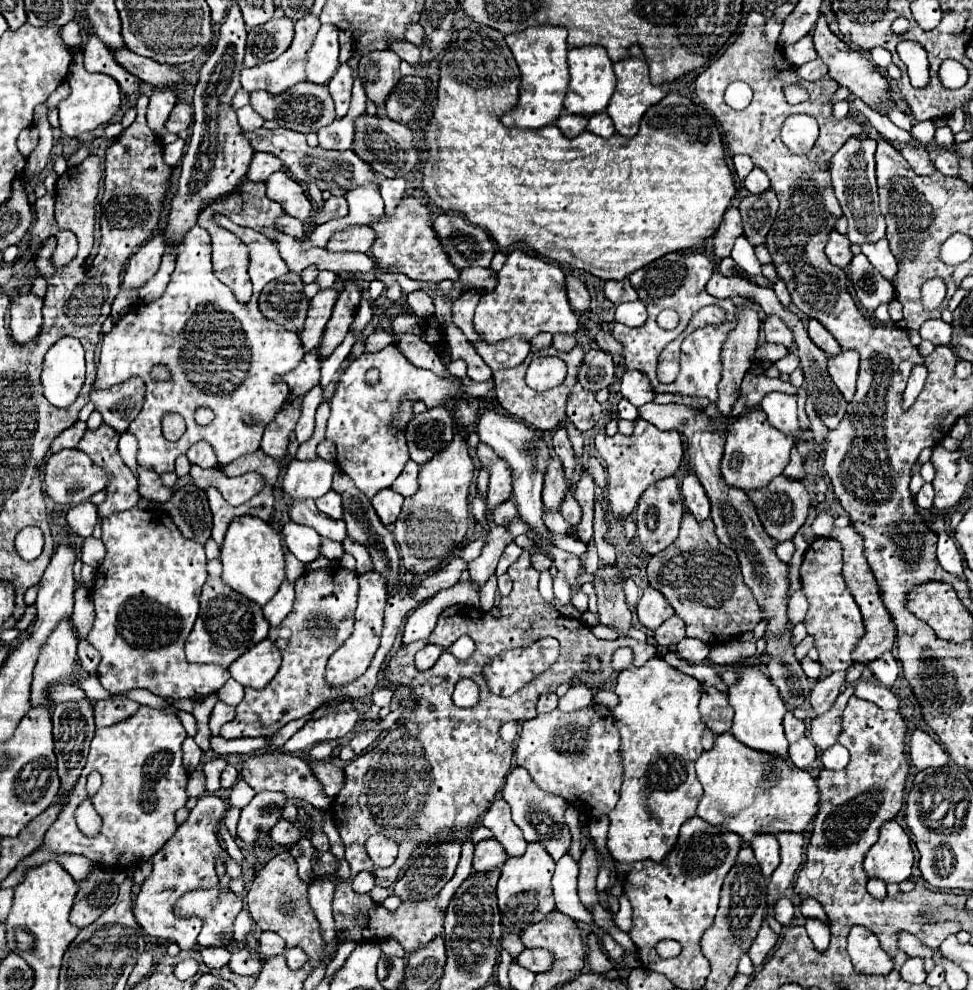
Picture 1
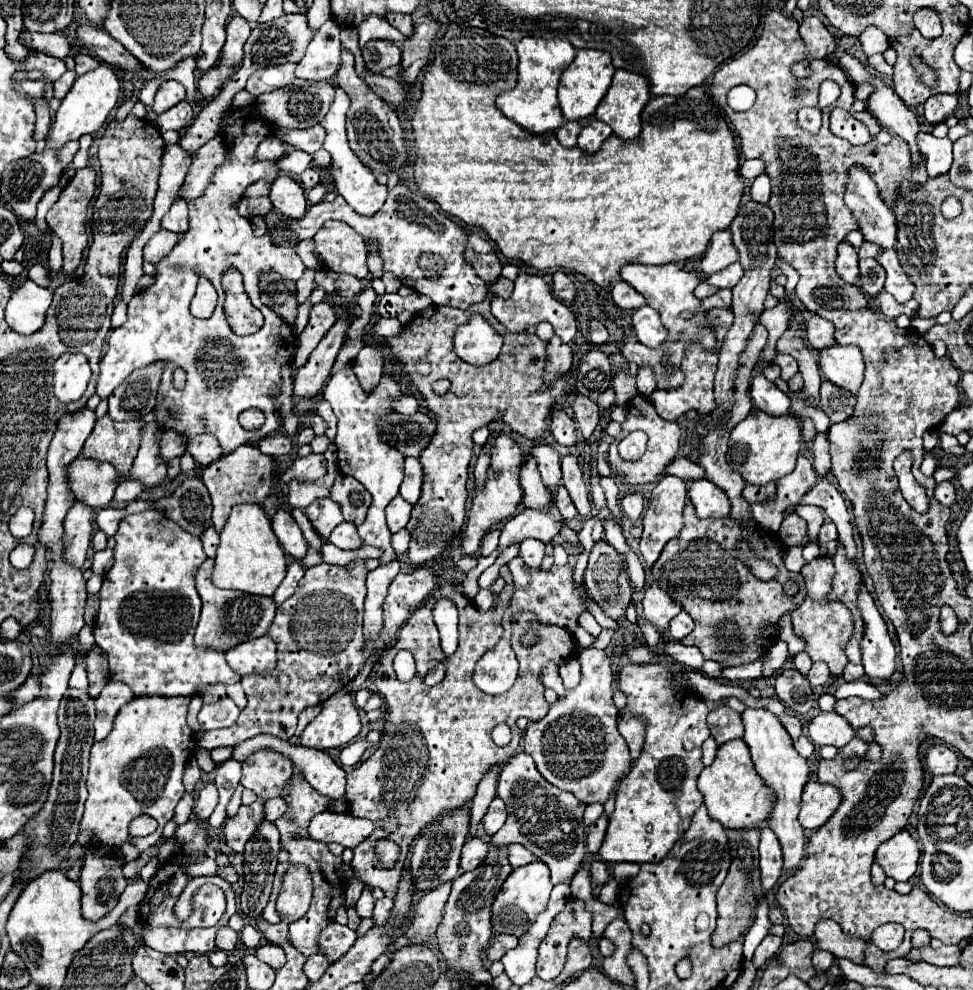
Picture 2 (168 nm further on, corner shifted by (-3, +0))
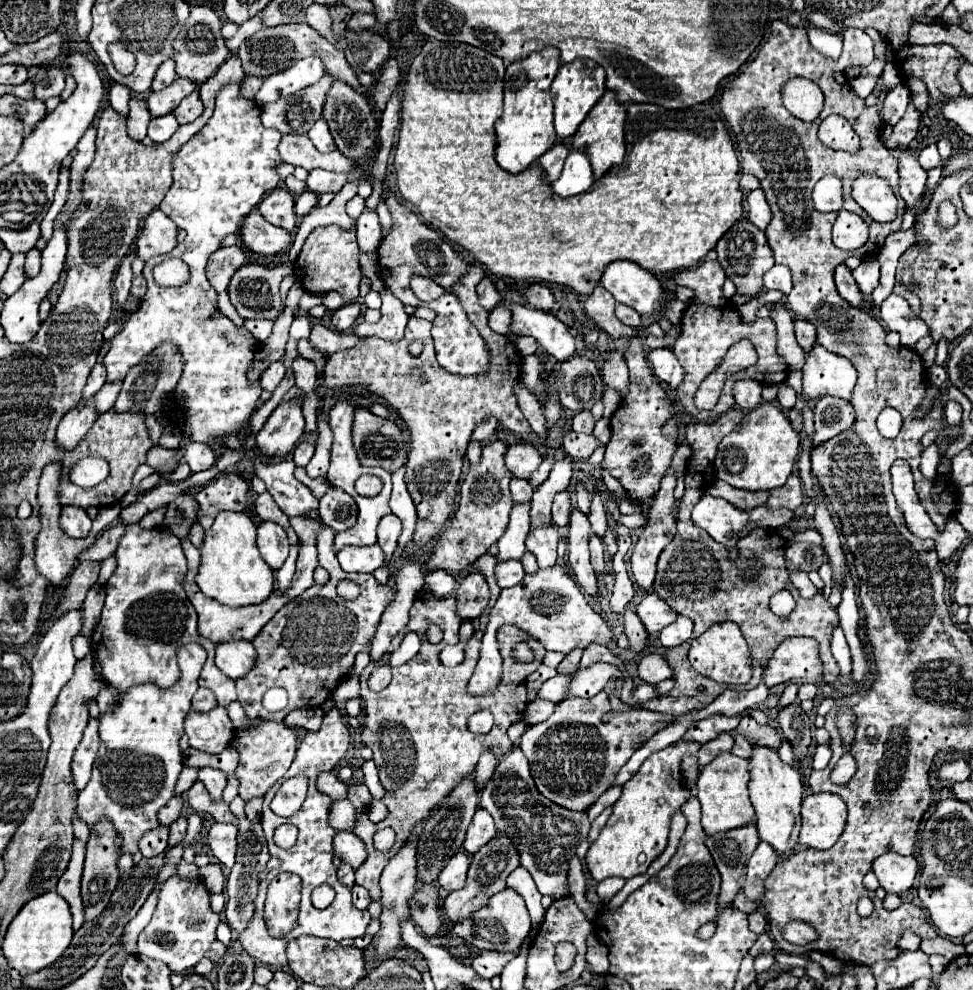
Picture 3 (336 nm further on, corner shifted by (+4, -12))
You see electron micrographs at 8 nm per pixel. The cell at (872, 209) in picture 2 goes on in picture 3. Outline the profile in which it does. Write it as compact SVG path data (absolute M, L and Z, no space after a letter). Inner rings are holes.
M895 231L895 233L887 235L883 247L877 253L877 261L881 265L881 281L879 281L879 287L873 291L873 305L875 307L881 307L881 303L891 295L893 285L895 285L897 259L913 243L915 243L913 231Z

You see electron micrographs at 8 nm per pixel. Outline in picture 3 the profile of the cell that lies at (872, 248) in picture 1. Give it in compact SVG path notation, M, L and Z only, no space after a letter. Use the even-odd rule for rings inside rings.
M891 293L883 305L881 305L881 319L891 331L897 331L901 335L903 347L913 347L921 337L929 335L929 327L911 315L907 299L903 299L897 293Z

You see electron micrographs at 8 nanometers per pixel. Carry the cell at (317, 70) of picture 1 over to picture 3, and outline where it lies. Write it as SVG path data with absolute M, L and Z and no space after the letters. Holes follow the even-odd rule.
M305 57L287 71L267 77L263 87L255 95L255 101L261 105L277 101L281 95L293 95L309 85L315 85L325 73L325 63L319 57Z

